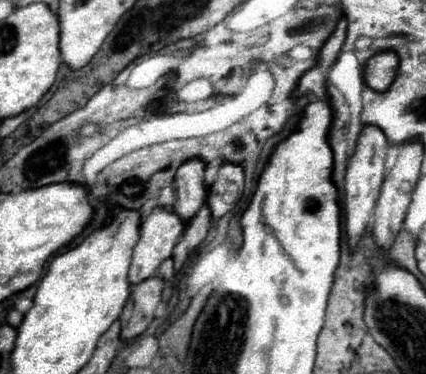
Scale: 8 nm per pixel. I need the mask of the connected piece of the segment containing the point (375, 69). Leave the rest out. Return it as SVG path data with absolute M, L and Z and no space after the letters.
M379 51L365 63L365 85L373 91L387 91L395 71L399 69L399 57L395 51Z

